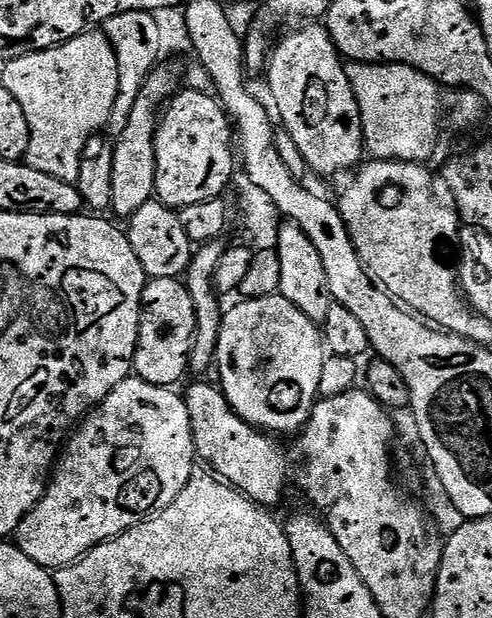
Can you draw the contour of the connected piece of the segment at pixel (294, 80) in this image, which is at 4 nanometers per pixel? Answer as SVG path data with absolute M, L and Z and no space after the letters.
M319 23L299 28L303 27L274 46L265 78L275 100L274 112L277 117L279 112L278 120L297 143L308 170L331 177L346 169L354 170L364 160L363 120L348 70L326 28Z

